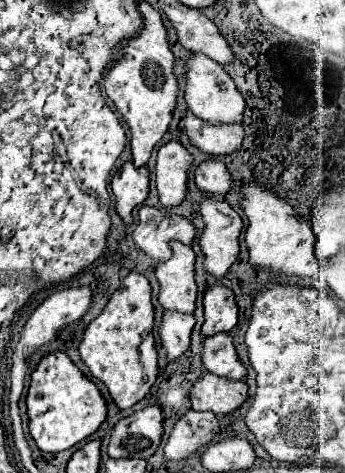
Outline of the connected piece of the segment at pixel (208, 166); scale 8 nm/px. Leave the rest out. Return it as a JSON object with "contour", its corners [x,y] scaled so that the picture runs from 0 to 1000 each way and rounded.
{"contour":[[[597,338],[562,359],[568,393],[603,414],[638,414],[667,406],[672,376],[638,338]]]}

